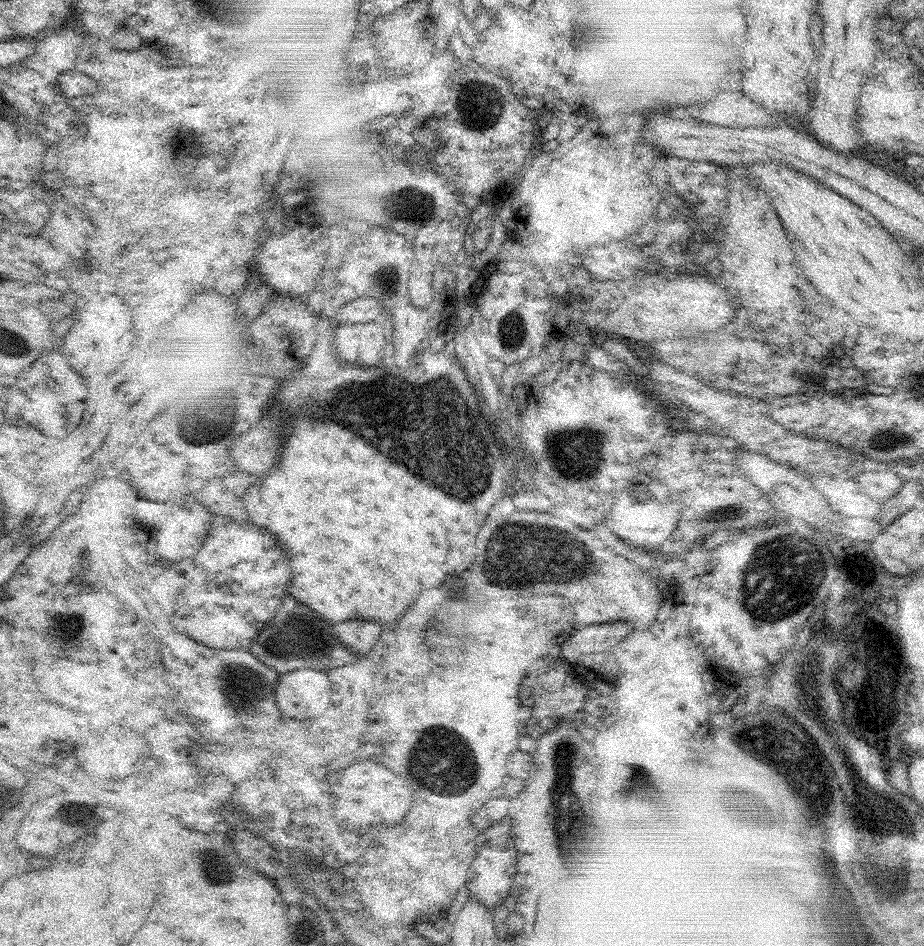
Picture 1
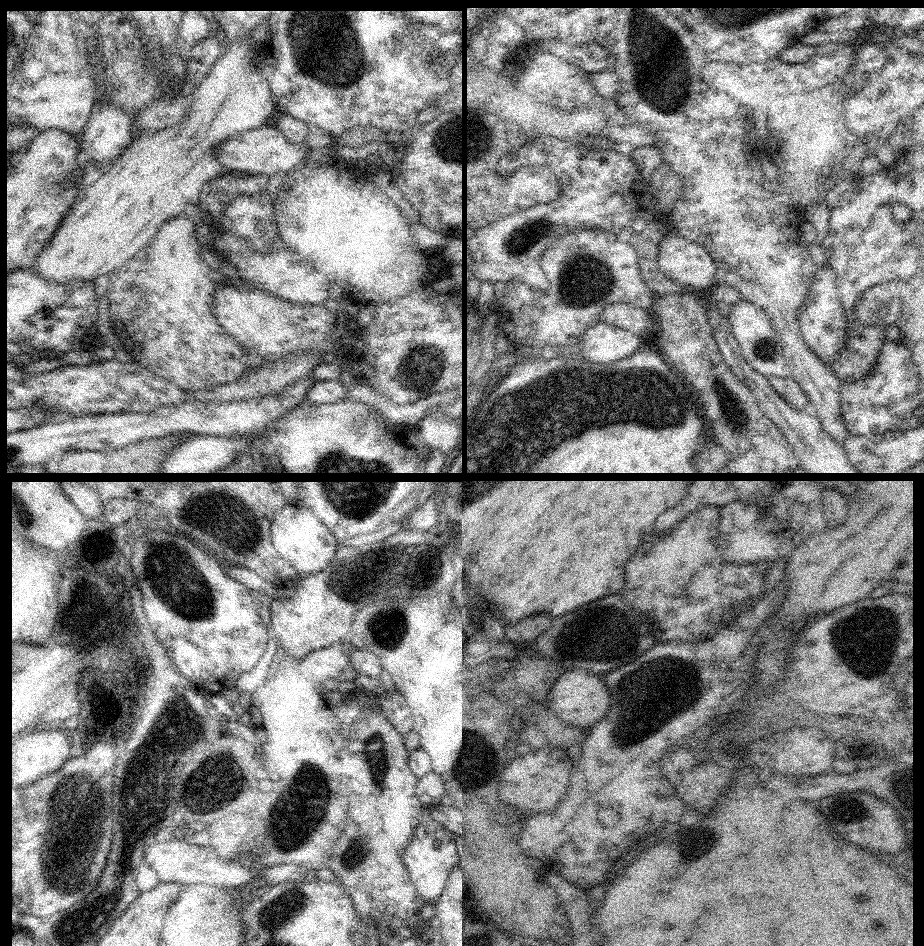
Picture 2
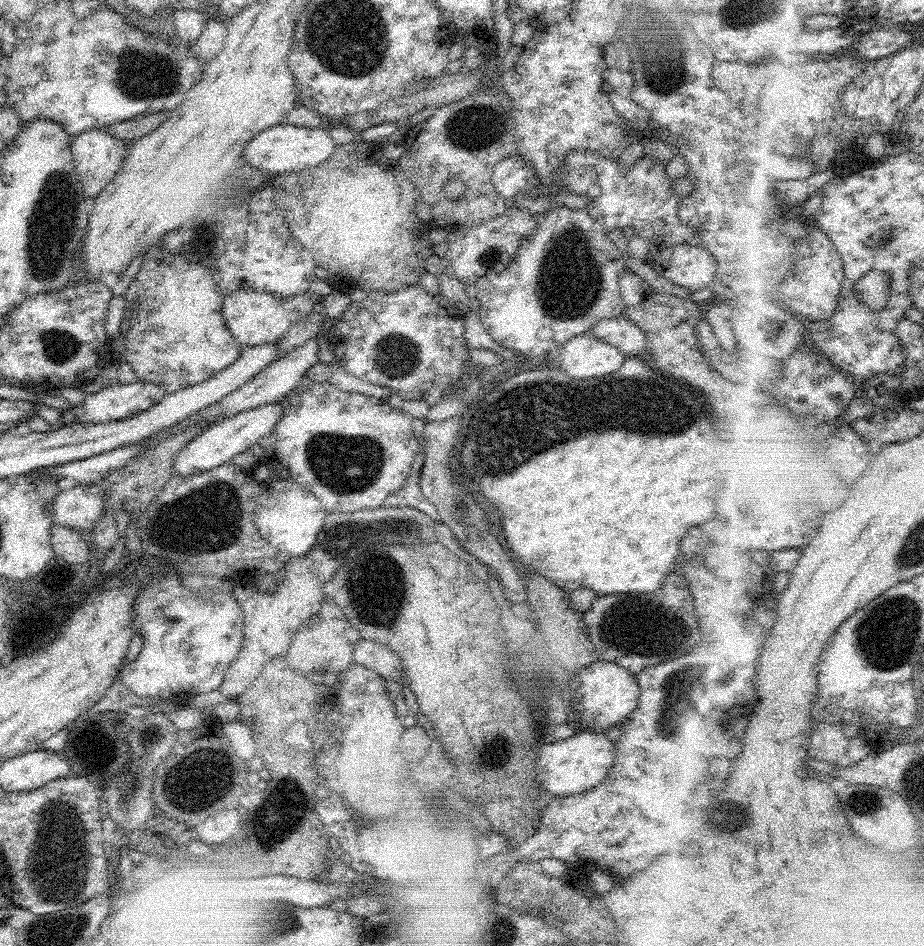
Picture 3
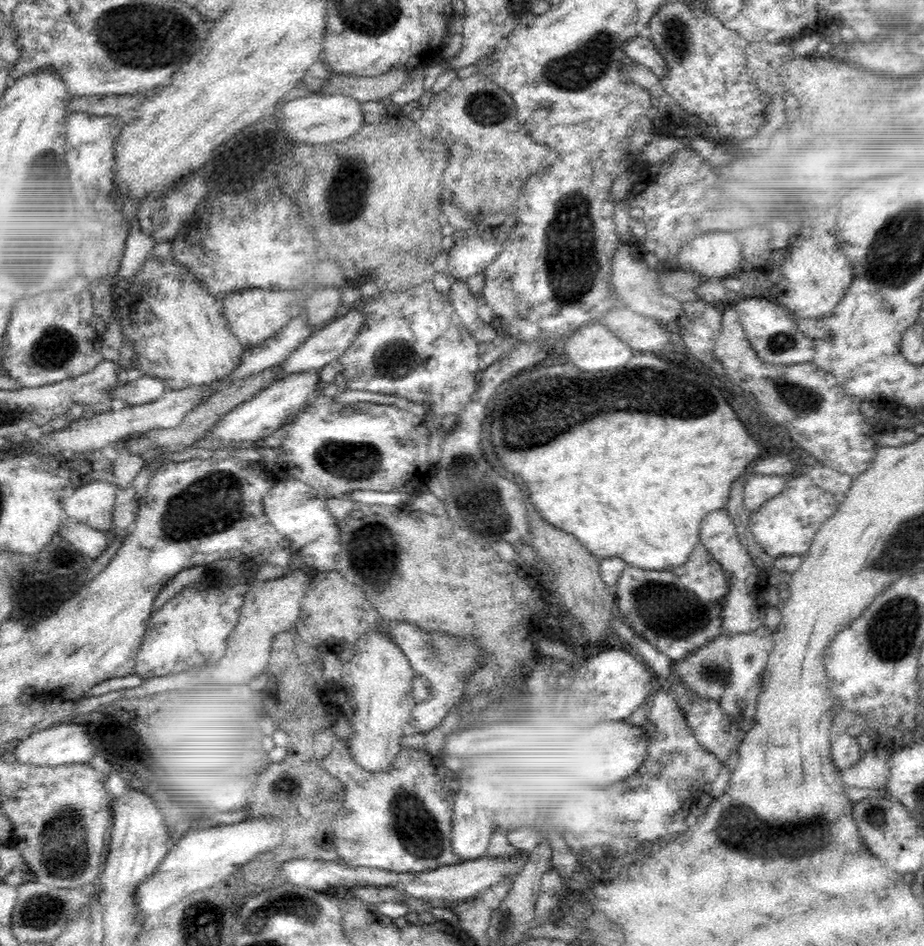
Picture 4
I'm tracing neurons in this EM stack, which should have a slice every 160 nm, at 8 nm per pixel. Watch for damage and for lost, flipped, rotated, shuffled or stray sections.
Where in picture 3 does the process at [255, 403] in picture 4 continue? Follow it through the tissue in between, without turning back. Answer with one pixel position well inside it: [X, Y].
[215, 446]

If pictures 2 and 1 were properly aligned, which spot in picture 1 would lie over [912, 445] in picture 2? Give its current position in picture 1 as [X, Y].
[19, 439]

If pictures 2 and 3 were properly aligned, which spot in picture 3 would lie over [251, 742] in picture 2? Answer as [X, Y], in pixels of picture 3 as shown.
[227, 747]

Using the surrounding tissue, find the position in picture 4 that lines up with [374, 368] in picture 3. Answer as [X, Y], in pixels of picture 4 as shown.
[374, 373]

